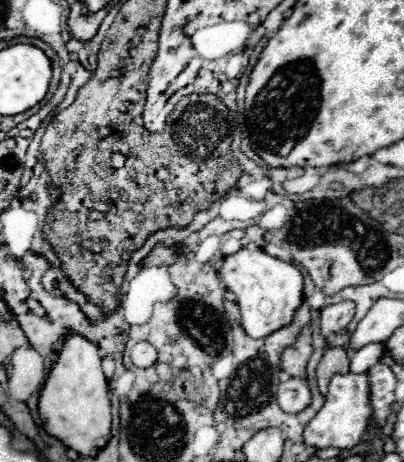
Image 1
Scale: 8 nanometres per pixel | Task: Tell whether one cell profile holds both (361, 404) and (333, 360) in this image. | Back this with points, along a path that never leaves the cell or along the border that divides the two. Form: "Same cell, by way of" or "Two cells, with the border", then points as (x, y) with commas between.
Two cells, with the border (325, 396), (328, 394), (331, 380), (337, 374), (346, 374), (350, 372)

